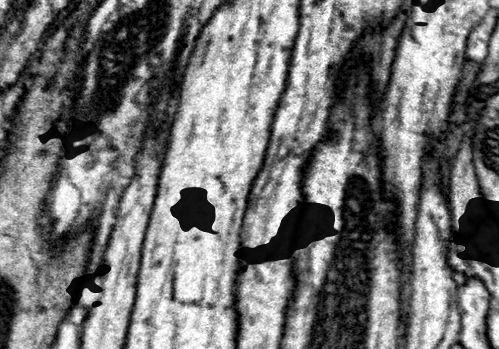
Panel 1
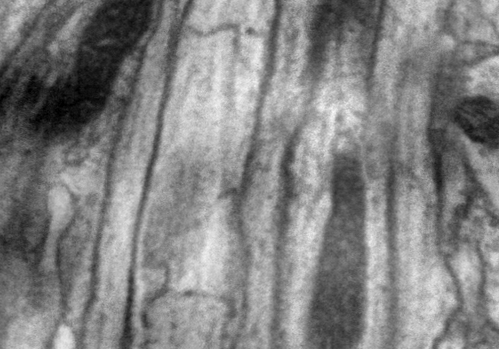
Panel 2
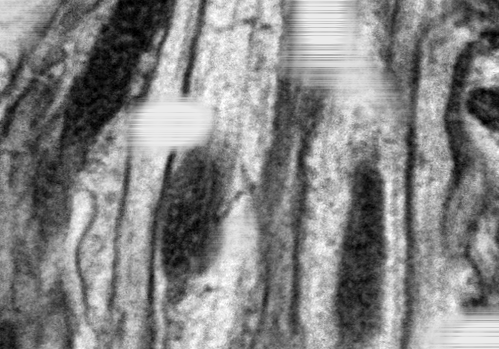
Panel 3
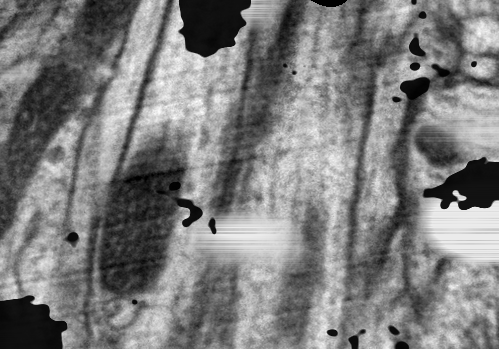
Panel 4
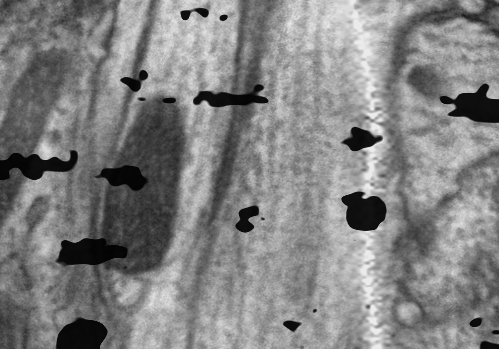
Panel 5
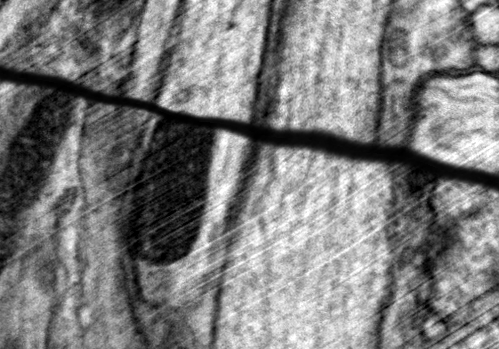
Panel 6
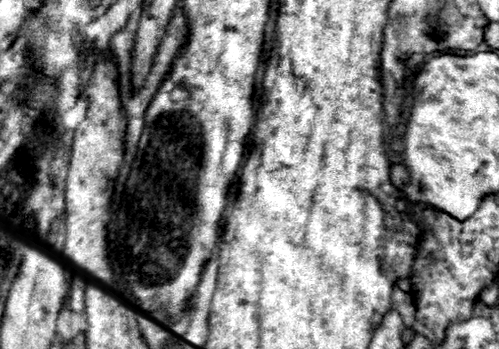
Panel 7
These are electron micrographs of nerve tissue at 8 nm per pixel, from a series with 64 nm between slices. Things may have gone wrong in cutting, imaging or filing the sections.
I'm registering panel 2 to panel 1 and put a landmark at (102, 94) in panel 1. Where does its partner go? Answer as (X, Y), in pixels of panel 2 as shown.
(86, 90)

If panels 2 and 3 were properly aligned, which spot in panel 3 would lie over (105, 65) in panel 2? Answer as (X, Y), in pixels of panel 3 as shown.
(122, 63)

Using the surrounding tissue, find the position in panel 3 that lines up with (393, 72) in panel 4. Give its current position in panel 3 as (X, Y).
(437, 36)

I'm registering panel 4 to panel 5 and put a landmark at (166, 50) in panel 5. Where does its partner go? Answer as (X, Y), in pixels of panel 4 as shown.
(175, 74)

